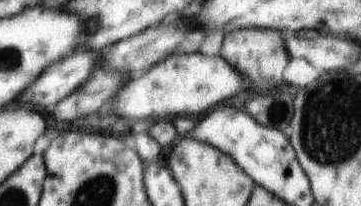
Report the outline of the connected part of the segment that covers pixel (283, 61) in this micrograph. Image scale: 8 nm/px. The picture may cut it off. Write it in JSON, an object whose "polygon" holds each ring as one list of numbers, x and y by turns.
{"polygon":[[266,28,235,29,225,36,221,56,246,78,246,86,249,84,247,88,257,87,269,91,282,84,283,71,291,60,285,46,285,35,283,31]]}

